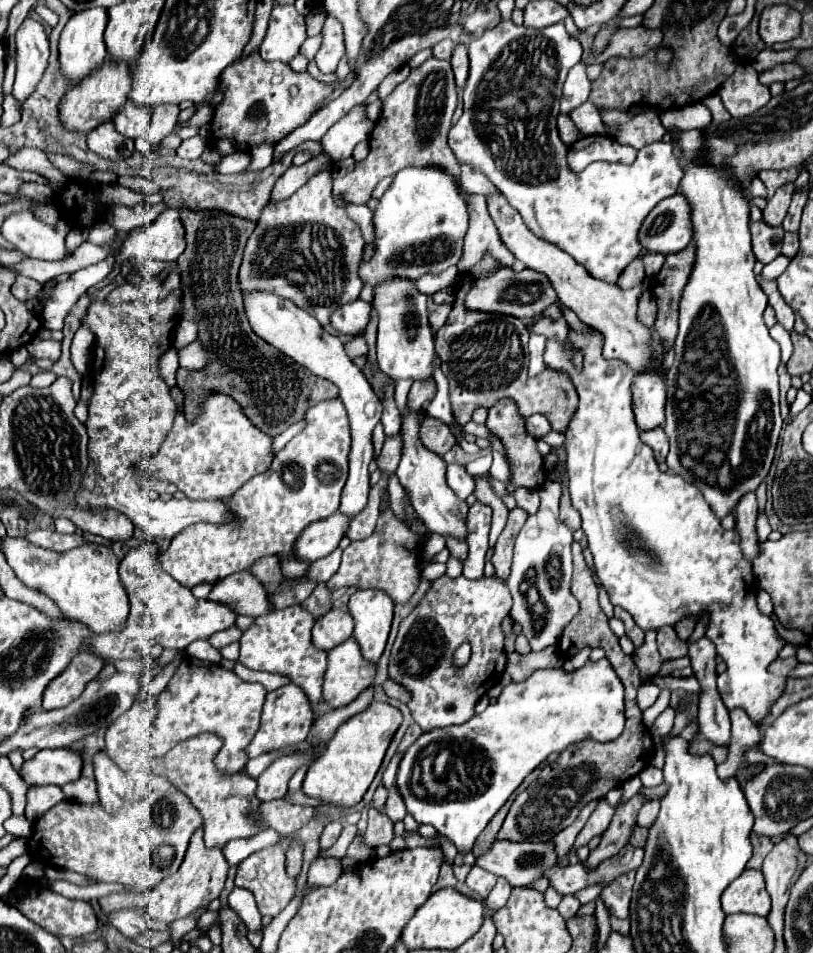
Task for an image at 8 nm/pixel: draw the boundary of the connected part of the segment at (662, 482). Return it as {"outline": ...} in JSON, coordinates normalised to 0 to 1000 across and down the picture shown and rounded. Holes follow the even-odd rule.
{"outline":[[[700,344],[700,359],[702,359],[702,367],[695,367],[685,357],[673,357],[673,369],[670,369],[670,384],[675,388],[683,388],[683,390],[692,390],[702,397],[710,413],[712,413],[712,426],[710,426],[710,432],[705,434],[705,439],[700,441],[700,447],[697,447],[697,453],[695,453],[695,470],[697,470],[697,491],[700,491],[700,518],[702,518],[702,527],[705,531],[712,535],[715,544],[717,544],[717,558],[724,567],[724,577],[729,581],[729,590],[732,590],[732,598],[734,598],[734,604],[742,613],[742,617],[747,619],[749,627],[754,634],[769,638],[781,655],[788,659],[788,661],[808,661],[813,657],[830,657],[835,651],[840,648],[865,648],[870,646],[872,648],[872,655],[870,655],[870,661],[867,661],[867,667],[879,674],[879,680],[882,680],[882,686],[892,693],[894,697],[894,703],[889,707],[882,709],[882,720],[884,720],[884,728],[889,732],[889,739],[902,745],[902,743],[914,743],[921,753],[926,756],[926,760],[934,764],[941,756],[941,751],[948,747],[948,741],[951,737],[956,737],[962,729],[966,719],[967,710],[959,710],[959,712],[948,712],[948,707],[943,705],[943,699],[956,690],[956,684],[963,680],[963,672],[958,669],[953,657],[951,657],[951,648],[948,646],[941,646],[934,642],[931,638],[931,632],[929,632],[929,604],[924,600],[924,590],[914,583],[911,579],[911,573],[909,573],[909,560],[904,556],[892,556],[887,552],[887,546],[879,541],[879,537],[875,535],[875,531],[867,527],[865,518],[860,512],[855,512],[852,508],[843,506],[840,502],[835,502],[833,497],[823,497],[818,499],[806,481],[803,481],[803,472],[788,464],[786,460],[786,451],[784,451],[784,445],[781,445],[781,439],[779,439],[779,430],[776,430],[776,401],[779,401],[779,392],[776,392],[776,386],[764,380],[764,378],[744,378],[739,367],[742,367],[742,350],[707,350],[702,344]],[[707,369],[715,369],[717,371],[717,386],[715,390],[707,388],[705,380],[702,380],[702,374]]]}

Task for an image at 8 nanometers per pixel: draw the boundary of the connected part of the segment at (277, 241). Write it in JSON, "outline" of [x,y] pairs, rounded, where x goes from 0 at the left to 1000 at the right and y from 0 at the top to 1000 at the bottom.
{"outline":[[[400,178],[385,185],[383,191],[370,195],[358,208],[346,212],[331,212],[326,216],[314,237],[314,243],[309,246],[299,262],[299,275],[294,281],[294,302],[299,315],[311,304],[328,304],[363,317],[363,321],[378,325],[397,342],[405,340],[405,332],[412,327],[412,321],[417,323],[424,317],[434,317],[442,313],[446,296],[439,290],[439,281],[446,269],[449,252],[442,237],[437,237],[437,233],[427,229],[427,222],[412,216],[407,206],[407,183],[407,178]]]}

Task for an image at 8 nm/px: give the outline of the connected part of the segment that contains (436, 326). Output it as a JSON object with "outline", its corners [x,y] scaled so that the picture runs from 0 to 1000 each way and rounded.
{"outline":[[[552,319],[538,320],[528,331],[528,341],[533,352],[547,340],[551,329],[554,328],[556,321]]]}

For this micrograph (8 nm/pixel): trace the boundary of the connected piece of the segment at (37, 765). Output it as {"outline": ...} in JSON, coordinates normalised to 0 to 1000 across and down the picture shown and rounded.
{"outline":[[[85,785],[50,787],[50,789],[46,789],[46,793],[41,797],[33,797],[28,802],[28,818],[36,825],[55,825],[55,823],[80,825],[85,821],[92,821],[100,814],[100,808],[102,808],[102,791],[100,789],[85,787]]]}

